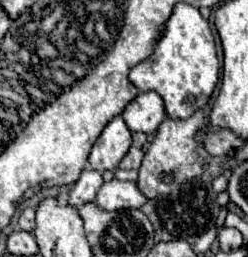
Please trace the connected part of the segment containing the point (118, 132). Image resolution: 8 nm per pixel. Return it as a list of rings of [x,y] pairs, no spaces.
[[[117,115],[95,141],[89,153],[89,167],[103,173],[105,169],[117,169],[121,159],[131,147],[131,131],[121,115]]]

